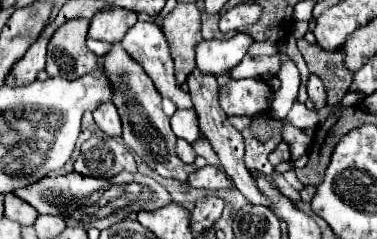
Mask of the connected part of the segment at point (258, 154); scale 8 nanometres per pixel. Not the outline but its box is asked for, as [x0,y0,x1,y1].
[244,132,282,176]

